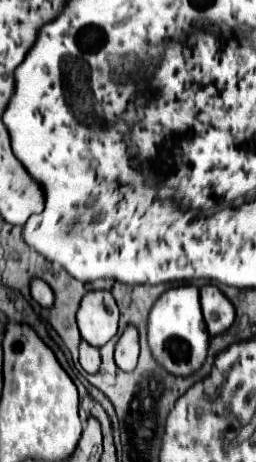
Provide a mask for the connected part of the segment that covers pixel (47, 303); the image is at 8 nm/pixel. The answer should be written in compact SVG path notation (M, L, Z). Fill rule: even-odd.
M32 278L30 280L30 292L32 292L32 298L40 306L44 306L44 308L50 308L52 306L52 290L48 288L48 284L44 284L44 280Z

